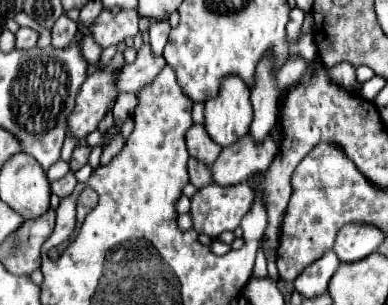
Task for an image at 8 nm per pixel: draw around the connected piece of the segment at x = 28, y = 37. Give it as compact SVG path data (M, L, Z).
M22 27L18 33L16 33L16 47L18 49L32 49L38 41L38 31L32 31L28 27Z

